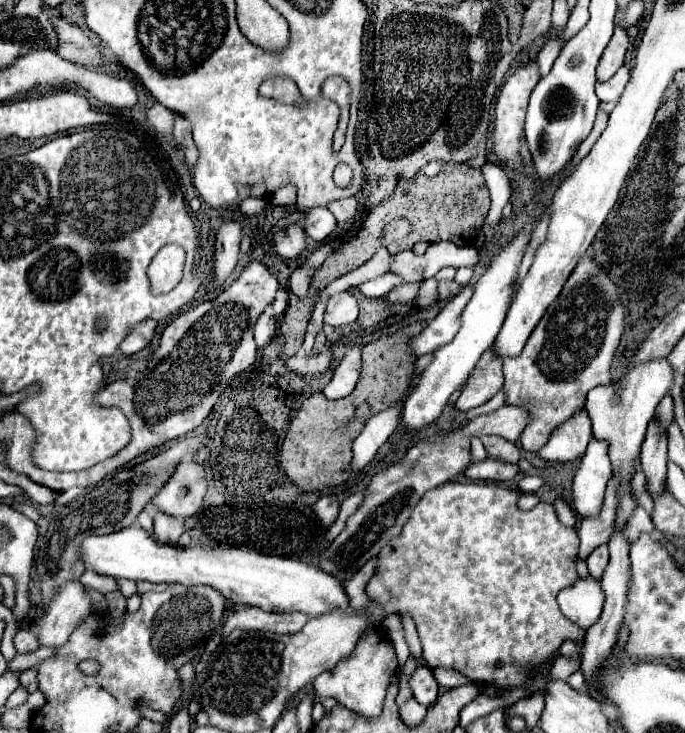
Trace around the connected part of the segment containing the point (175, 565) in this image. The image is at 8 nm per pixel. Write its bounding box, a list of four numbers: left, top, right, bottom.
[80,527,348,617]

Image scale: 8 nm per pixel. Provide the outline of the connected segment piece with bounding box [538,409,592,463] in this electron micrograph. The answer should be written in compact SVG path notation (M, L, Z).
M580 409L574 417L570 417L552 431L548 443L538 451L538 455L546 461L572 463L584 455L590 439L592 425L588 421L588 413Z

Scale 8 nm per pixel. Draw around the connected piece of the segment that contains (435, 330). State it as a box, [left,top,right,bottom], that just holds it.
[410,285,474,355]

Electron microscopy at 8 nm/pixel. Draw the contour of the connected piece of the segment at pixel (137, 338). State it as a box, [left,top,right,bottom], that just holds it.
[120,319,156,355]

